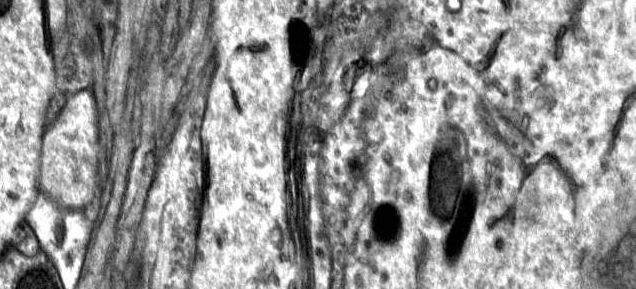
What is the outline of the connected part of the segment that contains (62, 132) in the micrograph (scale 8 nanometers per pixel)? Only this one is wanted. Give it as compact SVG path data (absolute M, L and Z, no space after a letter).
M84 89L69 98L57 119L44 131L38 187L59 206L70 210L82 210L94 198L97 175L96 102L91 89Z

